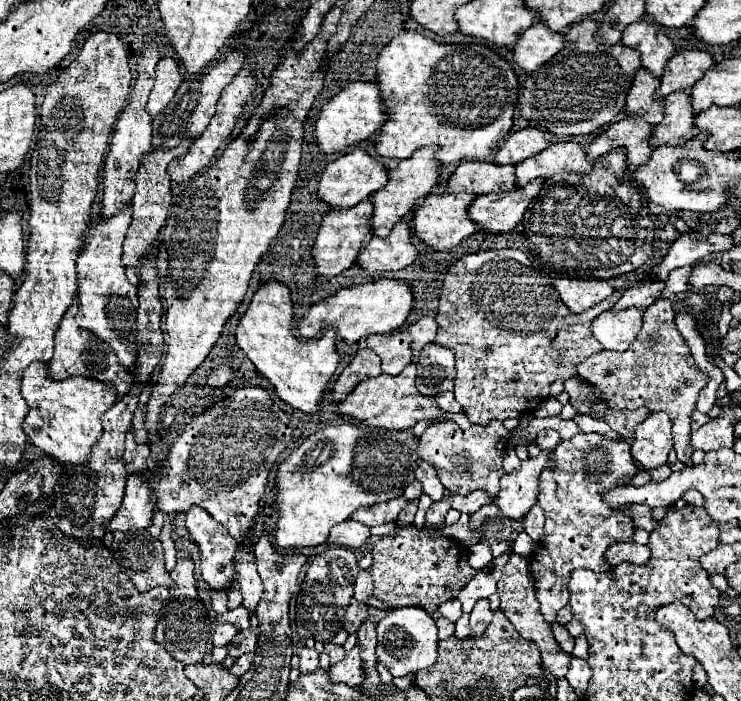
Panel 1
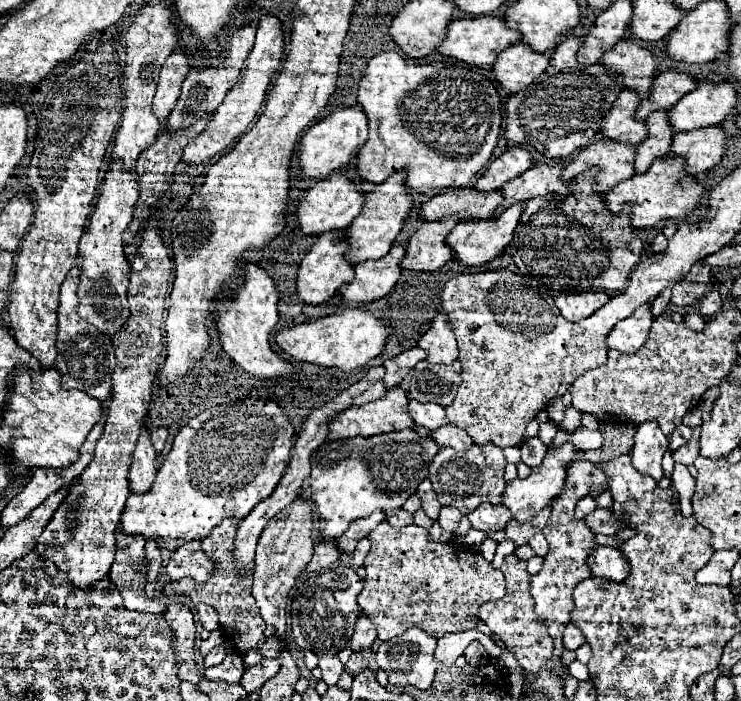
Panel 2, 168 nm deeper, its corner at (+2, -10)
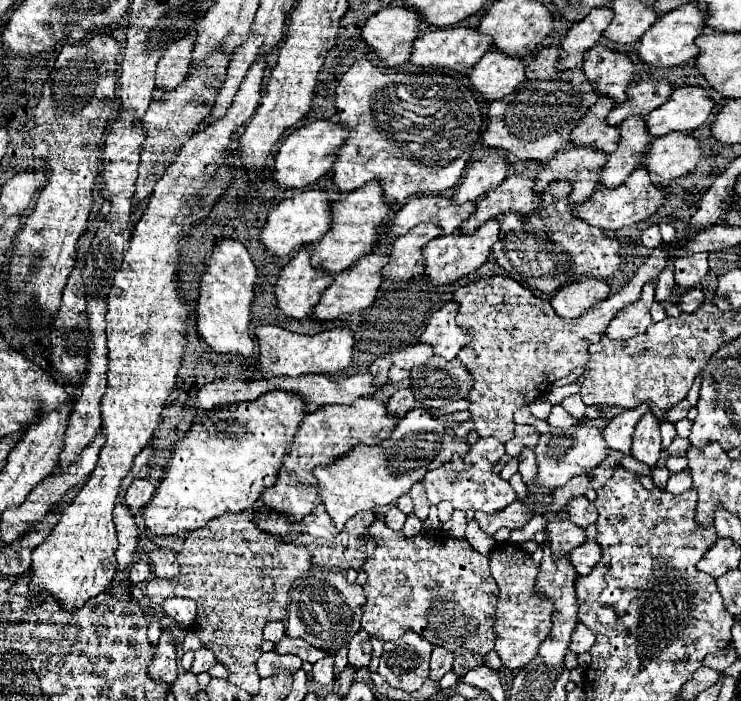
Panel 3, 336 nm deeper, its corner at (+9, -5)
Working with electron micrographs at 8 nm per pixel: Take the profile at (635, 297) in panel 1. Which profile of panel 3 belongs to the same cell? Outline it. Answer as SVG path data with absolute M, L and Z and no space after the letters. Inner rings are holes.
M666 265L666 269L658 275L658 283L656 283L656 301L666 301L672 295L674 289L674 265Z

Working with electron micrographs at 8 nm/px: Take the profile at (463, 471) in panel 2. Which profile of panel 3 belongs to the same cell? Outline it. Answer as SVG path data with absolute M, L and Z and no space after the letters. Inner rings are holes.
M494 437L478 439L464 459L454 457L454 461L450 461L426 475L424 487L426 487L428 501L432 505L438 505L440 501L448 501L448 503L452 503L454 509L460 509L460 511L474 509L474 511L482 511L488 515L494 515L494 513L506 509L510 503L516 501L516 493L508 481L504 481L500 475L494 475L490 471L500 461L502 455L504 455L504 445L500 441L496 441Z

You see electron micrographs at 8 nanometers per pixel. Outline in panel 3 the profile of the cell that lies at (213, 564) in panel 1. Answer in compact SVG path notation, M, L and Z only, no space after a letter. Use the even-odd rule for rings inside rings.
M156 547L150 551L150 567L156 577L166 577L172 579L178 575L178 563L176 563L176 553L168 547Z

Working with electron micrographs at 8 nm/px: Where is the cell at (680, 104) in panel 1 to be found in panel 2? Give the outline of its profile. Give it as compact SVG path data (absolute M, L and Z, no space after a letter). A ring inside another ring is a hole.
M659 110L649 114L645 120L649 128L649 136L639 144L637 158L635 158L635 172L645 172L655 158L669 156L669 148L673 144L673 126L667 120L667 110Z

